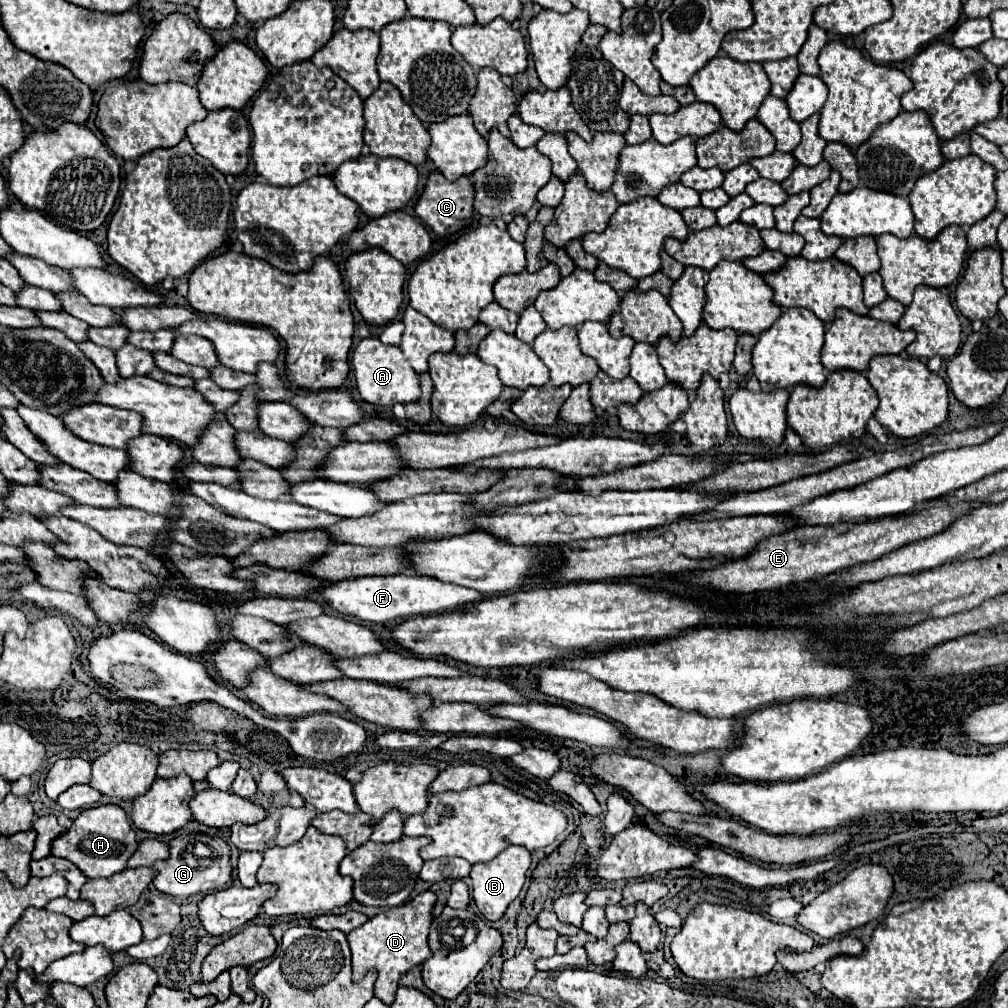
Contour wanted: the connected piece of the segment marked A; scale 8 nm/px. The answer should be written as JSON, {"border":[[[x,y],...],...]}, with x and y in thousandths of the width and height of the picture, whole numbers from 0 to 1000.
{"border":[[[374,334],[358,336],[354,346],[350,348],[350,368],[354,376],[354,386],[362,400],[374,404],[390,404],[392,400],[412,400],[418,396],[418,380],[416,372],[406,364],[406,358],[398,350],[396,344],[380,342]]]}

